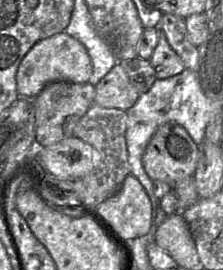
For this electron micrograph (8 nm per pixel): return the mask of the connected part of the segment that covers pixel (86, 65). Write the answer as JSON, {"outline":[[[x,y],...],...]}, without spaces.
{"outline":[[[61,32],[38,41],[24,56],[16,73],[17,92],[20,97],[33,100],[51,82],[86,83],[92,73],[93,65],[85,46]]]}

